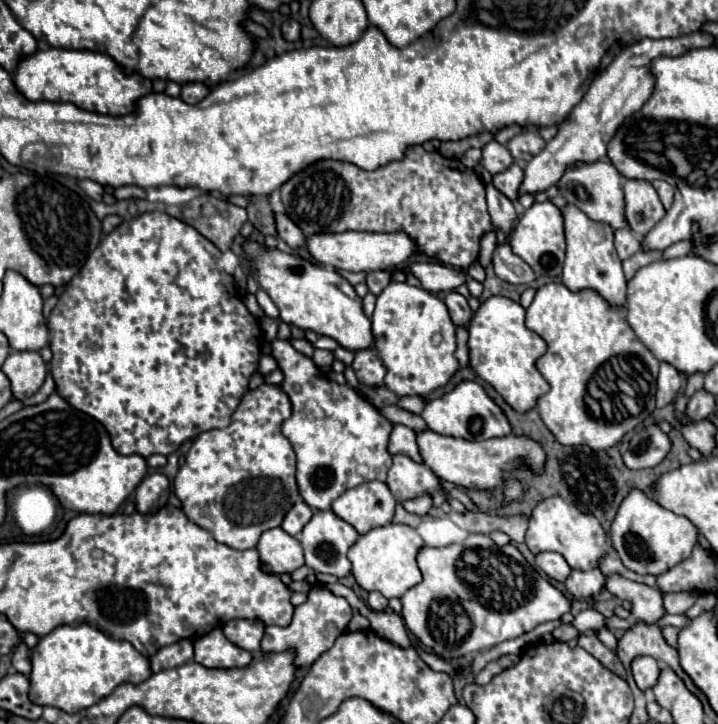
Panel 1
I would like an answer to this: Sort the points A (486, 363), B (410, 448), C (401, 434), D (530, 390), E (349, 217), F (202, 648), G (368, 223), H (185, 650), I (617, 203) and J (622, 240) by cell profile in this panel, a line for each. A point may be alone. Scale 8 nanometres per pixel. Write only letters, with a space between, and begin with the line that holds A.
A D
B C
E G
F
H
I
J

